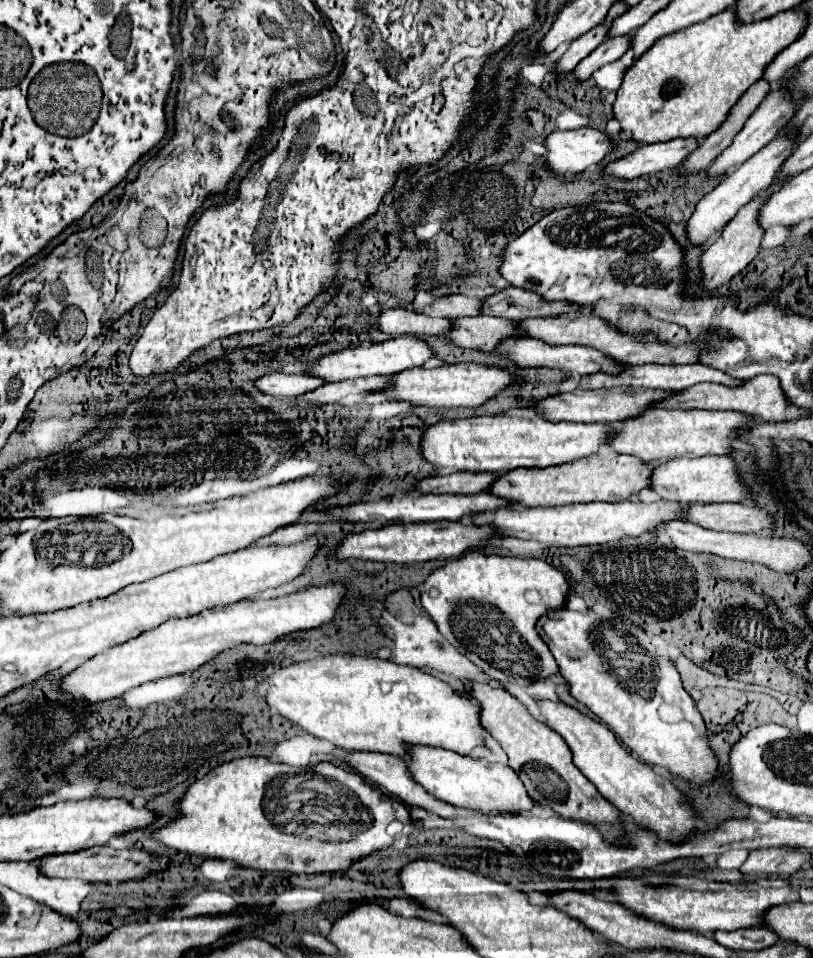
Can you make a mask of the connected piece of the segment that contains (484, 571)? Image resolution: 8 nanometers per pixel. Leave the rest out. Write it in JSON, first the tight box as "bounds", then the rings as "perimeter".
{"bounds":[421,550,569,678],"perimeter":[[[481,550],[467,552],[461,558],[447,560],[443,568],[437,568],[423,586],[421,604],[427,610],[427,614],[437,624],[439,632],[473,664],[477,664],[481,670],[497,668],[511,676],[523,676],[523,678],[551,678],[559,672],[559,666],[549,652],[543,638],[537,634],[535,624],[541,616],[549,614],[551,610],[563,608],[569,596],[569,584],[565,576],[549,566],[545,560],[537,558],[507,558],[507,556],[495,556],[485,554]]]}

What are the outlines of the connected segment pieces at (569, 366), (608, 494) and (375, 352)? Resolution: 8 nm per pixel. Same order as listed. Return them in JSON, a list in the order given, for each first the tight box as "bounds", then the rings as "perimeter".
[{"bounds":[501,338,625,376],"perimeter":[[[527,338],[527,340],[507,340],[507,344],[501,344],[501,352],[509,356],[519,368],[559,368],[565,370],[571,376],[589,376],[597,372],[605,372],[611,376],[617,376],[619,372],[625,370],[625,364],[617,362],[615,358],[589,348],[589,346],[579,346],[579,344],[545,344],[543,340]]]},{"bounds":[491,444,653,508],"perimeter":[[[607,444],[600,446],[597,456],[577,460],[575,464],[563,464],[559,468],[529,468],[507,472],[495,482],[491,494],[515,500],[519,508],[535,506],[565,506],[573,502],[621,502],[637,496],[643,488],[651,488],[653,468],[635,458],[616,452]]]},{"bounds":[307,336,435,382],"perimeter":[[[397,336],[379,344],[361,344],[355,348],[345,348],[341,352],[329,354],[319,358],[307,372],[315,376],[323,376],[327,382],[339,382],[347,378],[367,378],[367,376],[389,376],[389,374],[399,374],[409,368],[423,366],[427,360],[435,356],[433,348],[419,336]]]}]

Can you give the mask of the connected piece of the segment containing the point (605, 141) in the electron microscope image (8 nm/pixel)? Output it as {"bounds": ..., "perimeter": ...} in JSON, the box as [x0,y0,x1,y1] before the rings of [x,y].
{"bounds":[545,128,613,174],"perimeter":[[[579,128],[567,132],[553,132],[545,142],[549,154],[545,162],[551,172],[579,174],[593,164],[599,164],[609,152],[613,152],[613,140],[599,130]]]}

